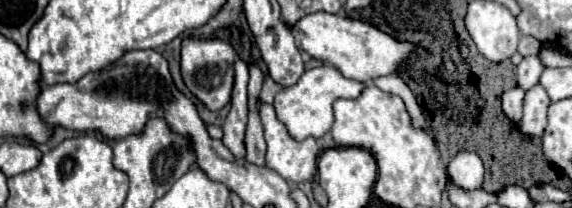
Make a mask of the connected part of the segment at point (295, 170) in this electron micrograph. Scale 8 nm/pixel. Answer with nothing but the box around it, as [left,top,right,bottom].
[261,104,319,184]

